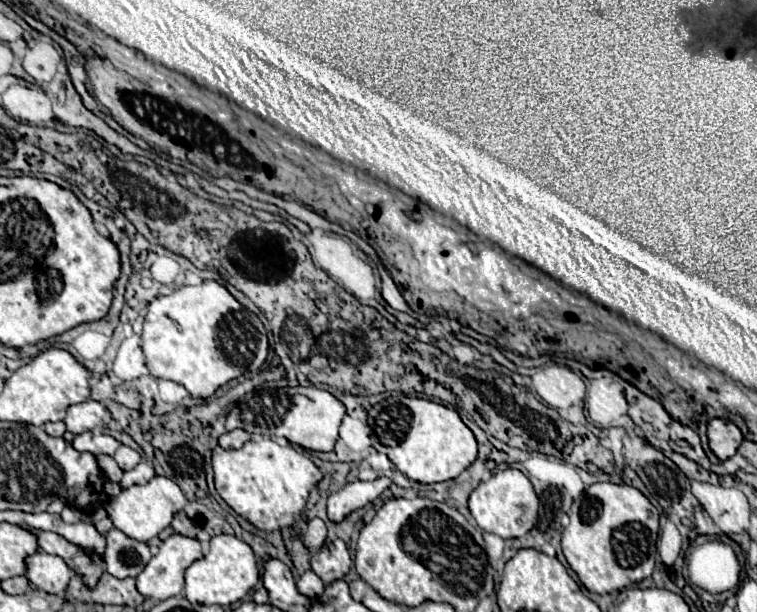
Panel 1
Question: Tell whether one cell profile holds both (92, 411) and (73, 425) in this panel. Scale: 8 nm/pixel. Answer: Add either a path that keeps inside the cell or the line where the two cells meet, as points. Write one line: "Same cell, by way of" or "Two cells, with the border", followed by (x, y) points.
Same cell, by way of (83, 414)

